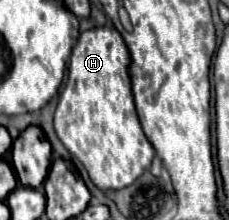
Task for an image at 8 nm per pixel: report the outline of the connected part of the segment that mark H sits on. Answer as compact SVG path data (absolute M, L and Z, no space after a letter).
M93 27L83 31L71 51L69 59L69 73L65 91L59 95L59 103L55 109L55 131L63 145L85 165L91 181L99 189L123 189L131 185L145 169L149 169L151 159L155 157L155 149L145 137L133 95L131 95L131 77L129 77L129 51L123 43L123 37L115 27Z

